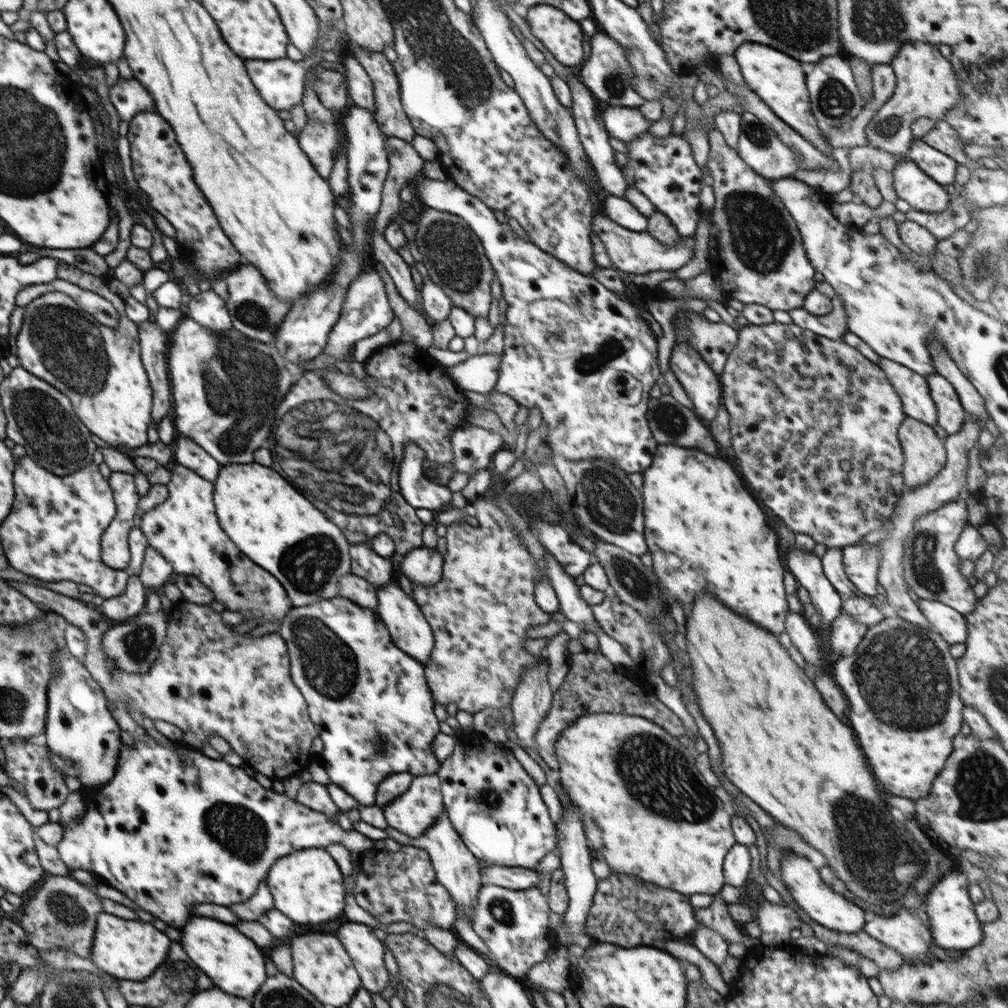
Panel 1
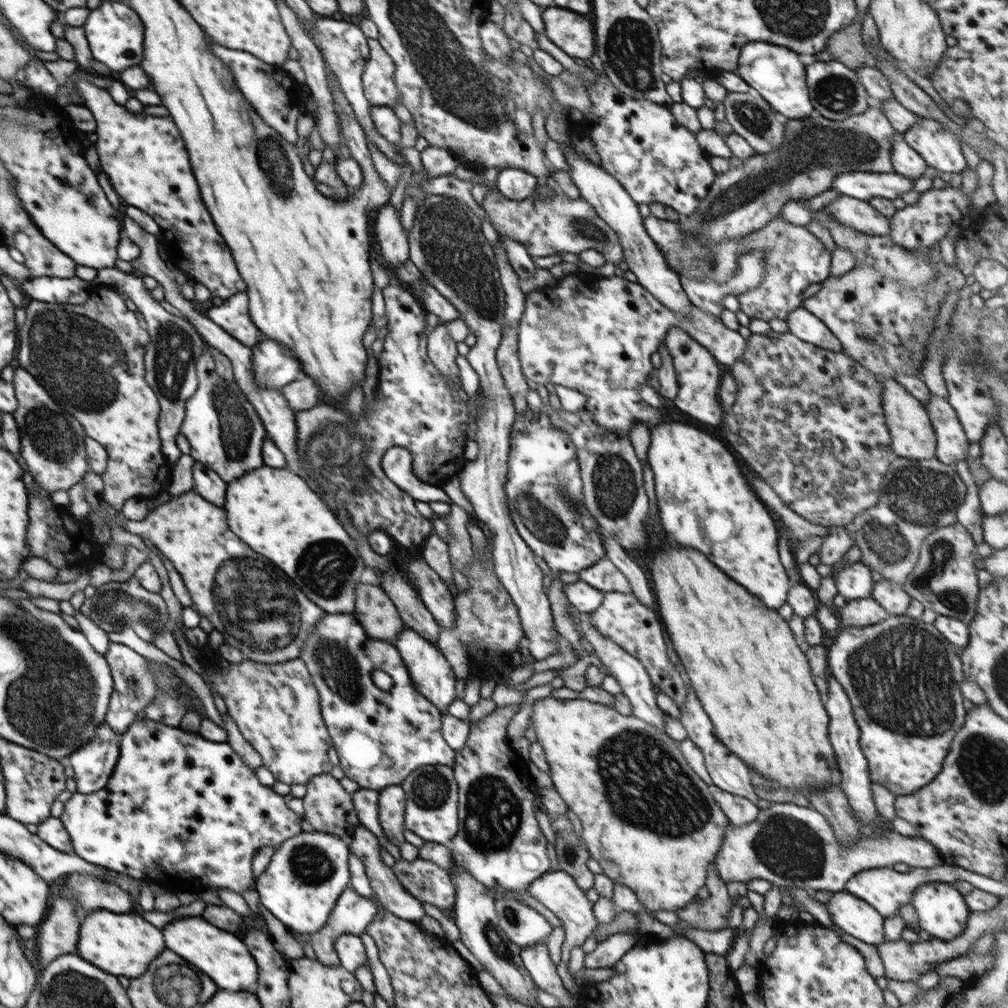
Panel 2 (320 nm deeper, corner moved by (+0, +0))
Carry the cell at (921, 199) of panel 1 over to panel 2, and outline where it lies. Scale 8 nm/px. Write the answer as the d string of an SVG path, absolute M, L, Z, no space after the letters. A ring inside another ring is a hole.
M894 133L893 139L891 163L894 170L915 182L924 175L927 166L926 161L905 142L901 133Z

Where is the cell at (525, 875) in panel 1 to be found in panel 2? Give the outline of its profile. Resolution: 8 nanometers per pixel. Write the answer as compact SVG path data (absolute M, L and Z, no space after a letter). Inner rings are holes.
M558 869L556 872L545 873L540 878L534 880L534 883L526 889L533 898L543 904L547 909L552 910L562 921L561 926L565 932L565 940L561 946L561 963L557 966L557 972L562 980L562 985L571 994L581 991L581 988L573 980L573 976L568 972L568 960L570 960L571 950L575 946L582 946L584 941L595 932L595 928L599 924L592 908L593 903L586 898L586 892L578 888L574 881L572 876Z

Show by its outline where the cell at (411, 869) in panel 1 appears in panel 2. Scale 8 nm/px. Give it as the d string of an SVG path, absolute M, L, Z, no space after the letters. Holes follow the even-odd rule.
M397 855L396 865L392 867L396 878L402 887L422 903L432 904L448 912L456 901L456 890L452 886L450 872L438 867L434 862L422 860L419 857L413 862L407 862Z

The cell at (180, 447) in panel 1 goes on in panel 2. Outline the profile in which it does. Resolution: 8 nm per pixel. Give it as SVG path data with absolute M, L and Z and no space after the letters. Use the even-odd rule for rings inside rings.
M194 461L192 474L195 492L224 509L228 484L224 483L214 470L201 462Z

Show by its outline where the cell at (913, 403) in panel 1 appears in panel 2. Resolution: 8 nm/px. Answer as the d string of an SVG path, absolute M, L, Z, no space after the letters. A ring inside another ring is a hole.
M931 394L931 399L924 408L937 440L935 456L951 466L958 460L966 460L970 442L949 402Z

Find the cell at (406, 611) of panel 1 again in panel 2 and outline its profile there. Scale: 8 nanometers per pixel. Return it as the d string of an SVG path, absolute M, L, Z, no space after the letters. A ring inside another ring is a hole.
M404 626L404 631L399 634L393 644L401 654L410 678L419 694L425 696L442 714L447 714L448 706L456 698L454 690L456 677L450 663L446 661L446 657L442 655L440 649L406 626Z

